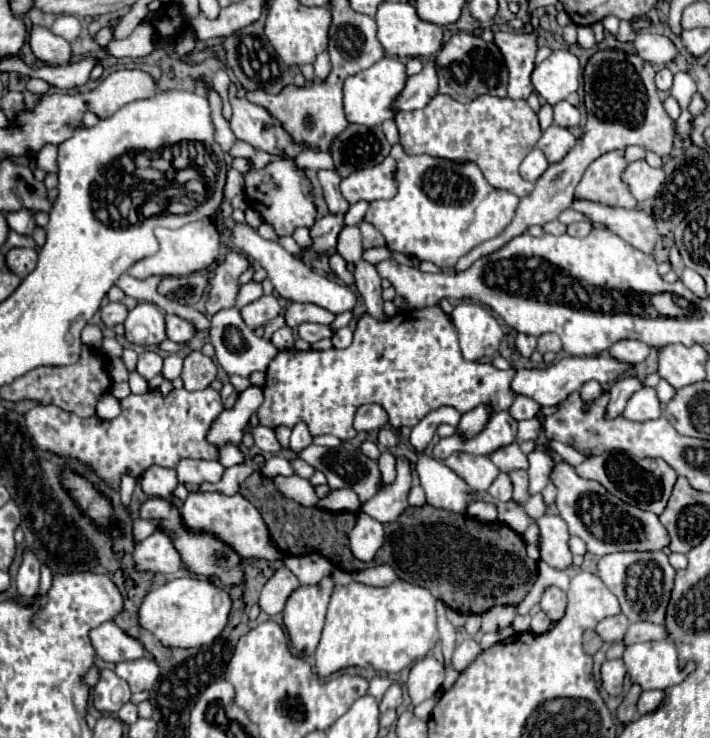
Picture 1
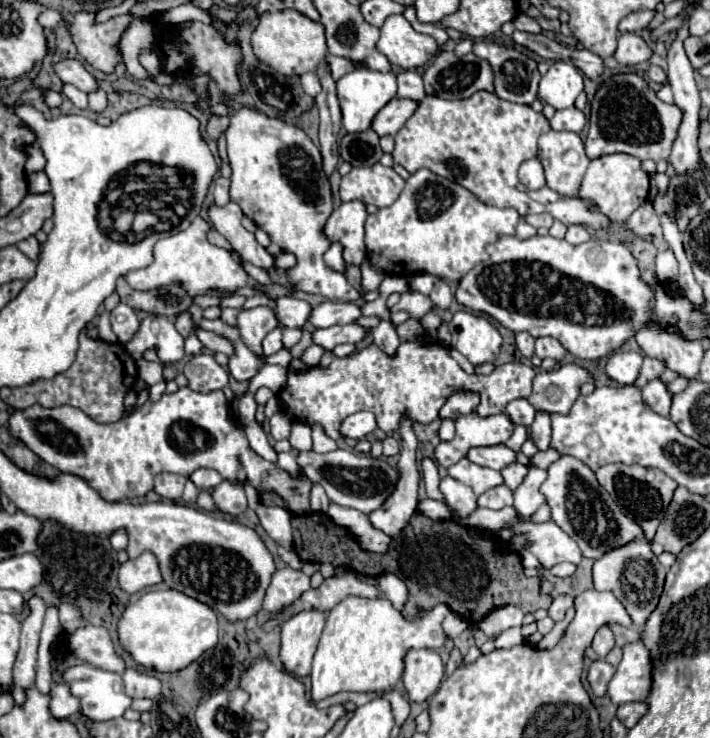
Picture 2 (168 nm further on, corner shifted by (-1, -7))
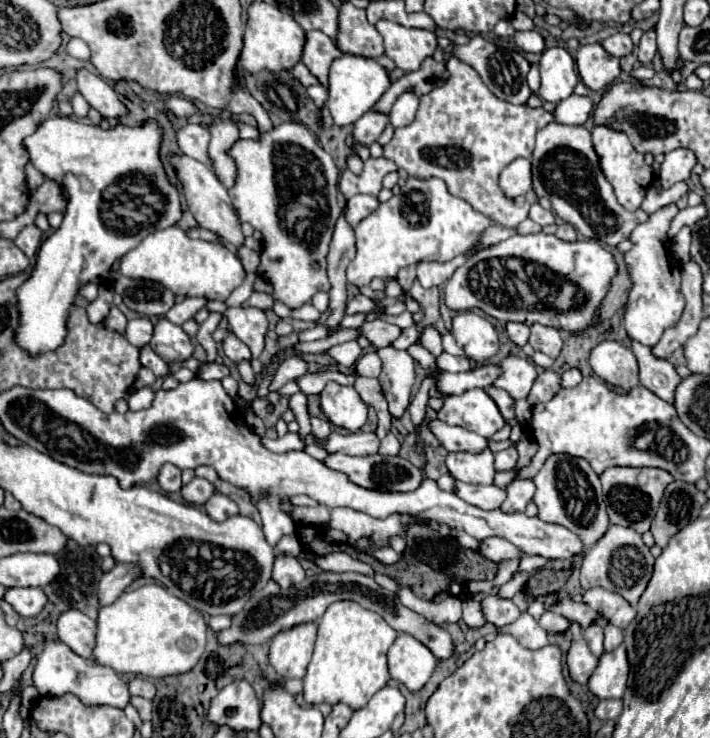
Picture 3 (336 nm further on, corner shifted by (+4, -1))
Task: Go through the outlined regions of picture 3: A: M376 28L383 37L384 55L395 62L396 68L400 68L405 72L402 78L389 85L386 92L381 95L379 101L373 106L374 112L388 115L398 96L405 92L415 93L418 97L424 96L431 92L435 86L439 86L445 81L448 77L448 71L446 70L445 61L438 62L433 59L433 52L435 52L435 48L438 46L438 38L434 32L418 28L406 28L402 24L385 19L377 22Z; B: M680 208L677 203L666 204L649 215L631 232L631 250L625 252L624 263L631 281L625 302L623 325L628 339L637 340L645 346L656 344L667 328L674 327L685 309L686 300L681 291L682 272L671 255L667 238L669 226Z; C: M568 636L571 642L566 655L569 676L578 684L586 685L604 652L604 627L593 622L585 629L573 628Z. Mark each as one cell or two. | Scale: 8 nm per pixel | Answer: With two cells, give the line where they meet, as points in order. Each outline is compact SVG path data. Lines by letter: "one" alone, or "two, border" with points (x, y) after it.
A: two, border (432, 57), (428, 56), (417, 69), (405, 73)
B: one
C: two, border (582, 629), (582, 638), (586, 642), (587, 647), (598, 657)

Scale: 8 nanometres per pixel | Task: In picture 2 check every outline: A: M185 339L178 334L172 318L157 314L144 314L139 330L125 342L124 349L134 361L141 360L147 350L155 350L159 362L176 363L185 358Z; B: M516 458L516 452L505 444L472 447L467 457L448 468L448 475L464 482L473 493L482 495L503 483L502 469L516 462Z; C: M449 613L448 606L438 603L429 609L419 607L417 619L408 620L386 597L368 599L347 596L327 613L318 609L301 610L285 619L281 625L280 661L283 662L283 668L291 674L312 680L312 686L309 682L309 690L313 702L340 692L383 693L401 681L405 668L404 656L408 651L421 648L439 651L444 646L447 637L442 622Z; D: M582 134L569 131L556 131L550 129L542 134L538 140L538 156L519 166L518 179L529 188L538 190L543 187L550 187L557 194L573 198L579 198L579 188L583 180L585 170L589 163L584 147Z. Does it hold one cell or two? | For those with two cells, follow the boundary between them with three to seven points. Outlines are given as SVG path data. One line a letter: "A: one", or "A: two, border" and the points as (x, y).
A: one
B: two, border (467, 456), (470, 460), (480, 465), (500, 471)
C: two, border (327, 613), (324, 627), (312, 656), (308, 678)
D: two, border (537, 156), (543, 168), (545, 184), (547, 186)

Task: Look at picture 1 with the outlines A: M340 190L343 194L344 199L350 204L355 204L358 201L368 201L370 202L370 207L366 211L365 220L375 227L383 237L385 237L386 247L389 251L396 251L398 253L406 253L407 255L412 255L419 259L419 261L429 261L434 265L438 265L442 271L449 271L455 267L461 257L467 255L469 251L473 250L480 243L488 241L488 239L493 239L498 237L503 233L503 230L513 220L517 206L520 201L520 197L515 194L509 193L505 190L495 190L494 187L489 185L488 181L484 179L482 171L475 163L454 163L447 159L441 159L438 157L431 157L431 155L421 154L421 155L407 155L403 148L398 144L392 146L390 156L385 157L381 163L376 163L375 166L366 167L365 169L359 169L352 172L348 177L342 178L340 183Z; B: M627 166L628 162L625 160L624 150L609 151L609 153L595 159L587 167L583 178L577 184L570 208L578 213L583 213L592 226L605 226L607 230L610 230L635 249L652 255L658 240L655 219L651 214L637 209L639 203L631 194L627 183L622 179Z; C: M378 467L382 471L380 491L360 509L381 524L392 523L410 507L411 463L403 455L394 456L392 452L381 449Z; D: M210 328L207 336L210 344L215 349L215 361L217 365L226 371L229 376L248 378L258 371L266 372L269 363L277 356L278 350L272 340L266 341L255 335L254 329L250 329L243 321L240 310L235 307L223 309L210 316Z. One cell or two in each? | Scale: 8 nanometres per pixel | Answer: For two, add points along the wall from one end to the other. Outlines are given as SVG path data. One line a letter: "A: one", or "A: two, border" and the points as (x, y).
A: two, border (389, 156), (396, 165), (397, 189), (388, 199), (376, 199), (370, 202)
B: two, border (575, 196), (613, 207), (636, 209)
C: two, border (395, 456), (394, 479), (380, 488)
D: one

